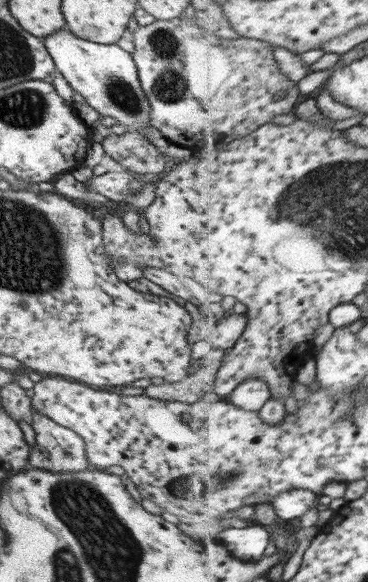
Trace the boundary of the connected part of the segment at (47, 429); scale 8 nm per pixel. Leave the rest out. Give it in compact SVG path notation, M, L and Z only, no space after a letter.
M38 410L31 412L35 443L28 448L30 468L46 472L80 472L89 467L84 456L84 442L78 434L40 416Z

